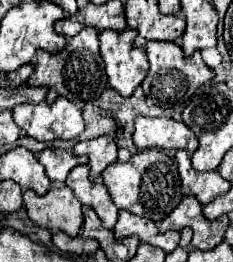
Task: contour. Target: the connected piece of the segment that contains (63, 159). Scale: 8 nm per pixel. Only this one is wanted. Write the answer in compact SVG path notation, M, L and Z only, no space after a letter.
M44 149L38 155L38 161L42 161L42 165L46 167L46 175L50 181L58 181L64 183L68 173L80 165L86 163L86 157L76 157L72 151L68 149Z

